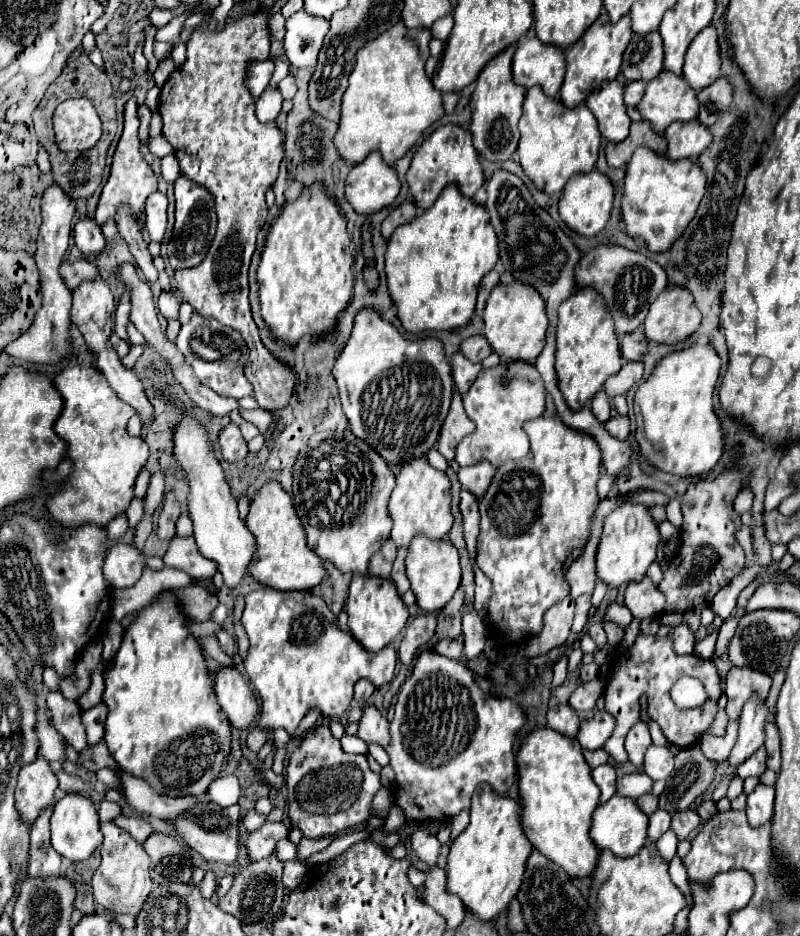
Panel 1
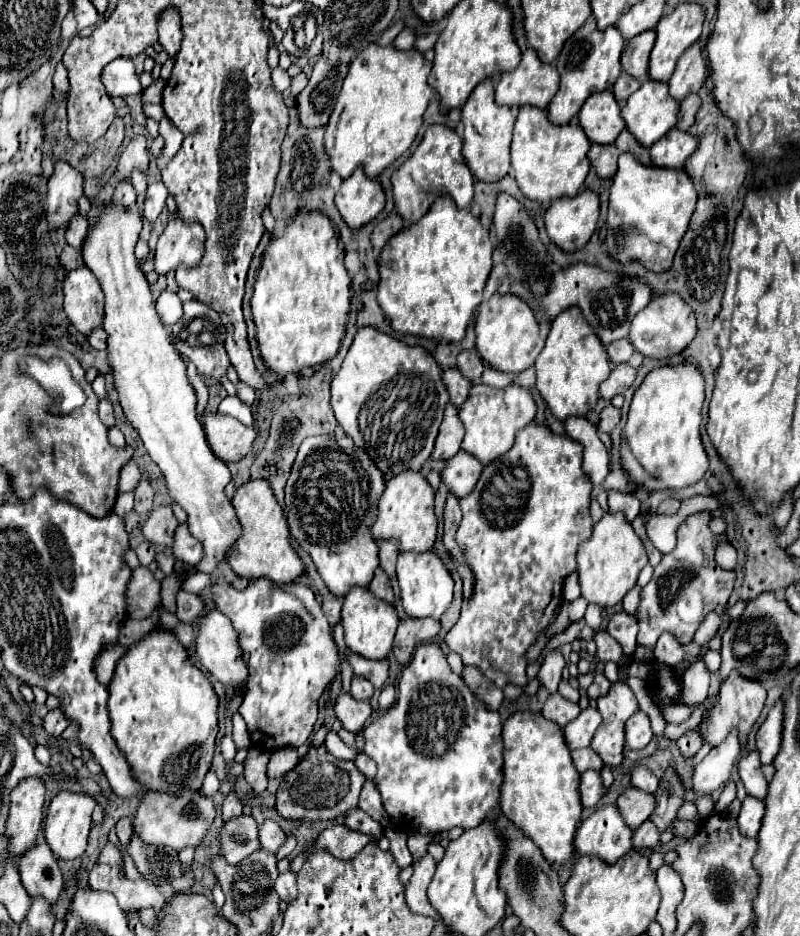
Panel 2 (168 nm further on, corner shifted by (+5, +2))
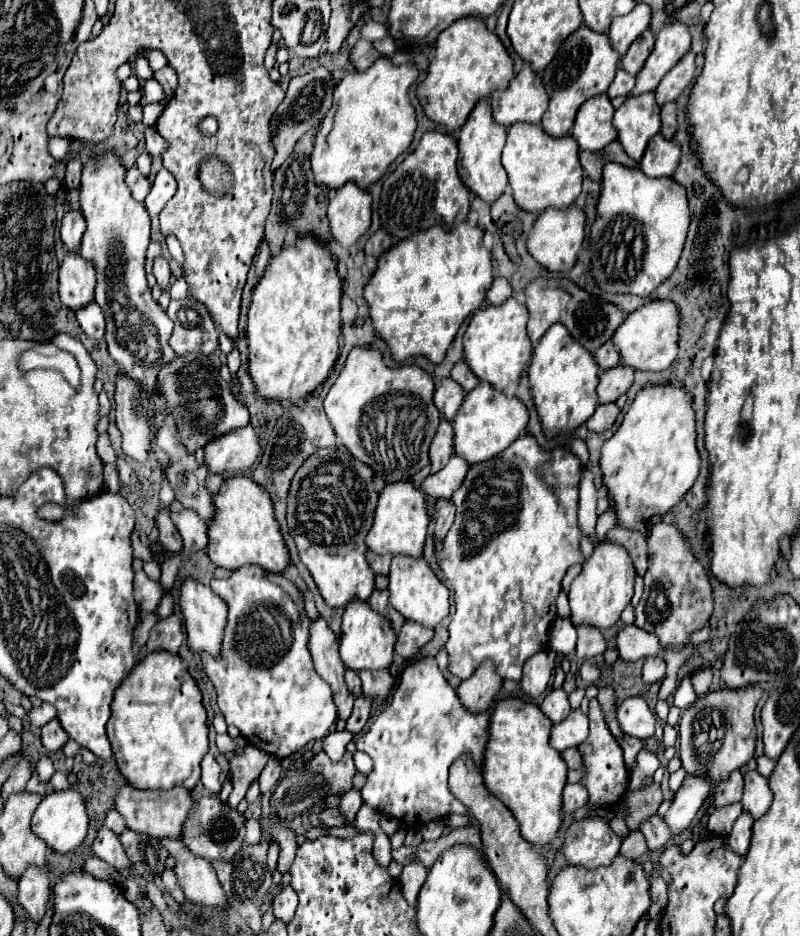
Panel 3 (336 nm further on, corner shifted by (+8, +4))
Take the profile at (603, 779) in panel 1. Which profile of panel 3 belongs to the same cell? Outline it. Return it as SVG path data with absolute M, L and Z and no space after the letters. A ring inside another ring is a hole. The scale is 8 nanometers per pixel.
M568 784L564 788L564 794L562 794L564 812L572 814L572 812L576 812L578 808L582 808L586 804L588 804L588 792L582 784Z

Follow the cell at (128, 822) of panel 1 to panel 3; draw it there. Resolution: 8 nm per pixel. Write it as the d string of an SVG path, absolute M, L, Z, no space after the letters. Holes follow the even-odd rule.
M110 810L110 812L108 812L108 816L106 816L104 826L106 826L106 828L110 828L116 836L120 836L120 834L126 830L126 820L122 818L122 814L120 814L120 812Z

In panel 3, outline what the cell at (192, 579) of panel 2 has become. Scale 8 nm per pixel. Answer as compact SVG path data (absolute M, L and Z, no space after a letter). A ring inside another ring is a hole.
M136 572L136 576L134 576L134 598L136 598L136 604L140 606L140 610L154 612L158 602L162 600L162 596L168 592L170 590L162 588L162 584L150 580L144 572Z

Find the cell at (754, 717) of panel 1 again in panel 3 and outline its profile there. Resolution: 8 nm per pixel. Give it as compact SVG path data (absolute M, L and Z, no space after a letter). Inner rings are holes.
M688 774L674 796L670 812L664 816L664 822L672 830L674 836L684 832L692 826L698 810L702 808L704 800L708 798L712 782L704 774Z

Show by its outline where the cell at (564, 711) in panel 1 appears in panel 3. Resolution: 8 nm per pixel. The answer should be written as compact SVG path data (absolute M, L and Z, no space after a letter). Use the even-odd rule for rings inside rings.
M552 690L552 692L542 700L540 708L542 708L542 712L544 712L554 724L562 722L562 720L570 714L570 710L572 710L570 704L568 704L568 696L566 696L564 690Z

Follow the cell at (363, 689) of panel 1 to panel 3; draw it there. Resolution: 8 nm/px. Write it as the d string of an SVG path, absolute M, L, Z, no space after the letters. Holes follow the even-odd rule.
M346 670L346 686L348 690L354 694L354 696L360 696L362 694L362 686L360 686L360 678L358 678L358 672L354 670Z

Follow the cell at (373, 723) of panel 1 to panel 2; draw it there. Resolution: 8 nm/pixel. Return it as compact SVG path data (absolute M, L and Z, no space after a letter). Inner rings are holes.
M341 690L339 696L335 698L335 716L341 722L341 726L349 732L359 732L365 724L365 720L371 716L371 706L369 702L359 702L351 698L349 692Z

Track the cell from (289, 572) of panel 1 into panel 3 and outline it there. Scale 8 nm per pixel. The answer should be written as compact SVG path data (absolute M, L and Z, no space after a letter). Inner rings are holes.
M234 476L224 482L220 492L214 496L216 504L216 518L208 530L208 556L216 566L238 570L246 564L256 564L270 574L282 574L290 564L290 554L286 542L282 538L280 526L274 518L274 506L252 478L248 476Z

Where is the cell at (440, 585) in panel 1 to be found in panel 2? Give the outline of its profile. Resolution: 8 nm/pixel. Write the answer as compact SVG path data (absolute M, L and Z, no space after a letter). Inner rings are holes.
M403 552L397 560L397 580L401 588L401 604L411 618L435 618L439 620L443 612L453 602L453 578L445 564L435 552Z

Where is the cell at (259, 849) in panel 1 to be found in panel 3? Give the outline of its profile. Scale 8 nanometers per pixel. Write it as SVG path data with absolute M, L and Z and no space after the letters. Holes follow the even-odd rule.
M204 796L200 802L196 802L192 806L192 812L188 816L188 820L184 822L184 844L192 850L194 856L202 856L206 860L232 860L236 856L236 852L242 848L244 844L244 834L246 834L246 828L244 828L246 820L244 816L230 808L228 804L220 802L218 798L210 798L210 796Z

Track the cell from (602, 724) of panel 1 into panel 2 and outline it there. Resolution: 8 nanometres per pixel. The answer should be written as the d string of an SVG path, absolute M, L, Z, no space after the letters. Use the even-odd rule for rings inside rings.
M595 708L581 710L581 714L575 720L571 720L563 730L569 750L589 746L599 724L601 724L601 716L599 716L599 712Z

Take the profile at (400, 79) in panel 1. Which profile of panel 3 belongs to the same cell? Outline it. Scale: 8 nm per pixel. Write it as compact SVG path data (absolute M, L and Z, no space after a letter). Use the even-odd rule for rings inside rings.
M388 56L376 58L376 62L366 70L350 70L342 82L334 90L334 104L336 104L336 116L332 122L332 128L326 136L326 144L322 146L322 152L312 152L312 172L316 184L328 186L328 188L340 188L344 182L354 180L360 188L368 188L372 182L382 178L386 168L404 152L408 150L414 130L416 130L416 110L410 102L408 88L420 78L420 70L416 64L408 66L394 66Z

